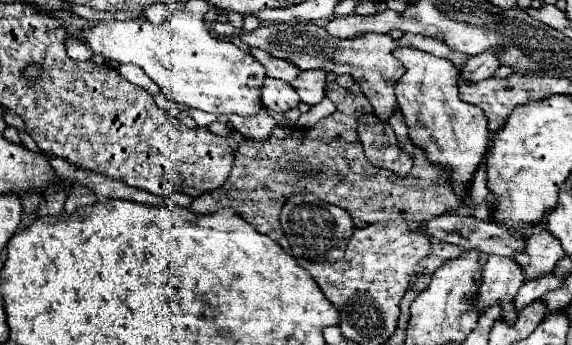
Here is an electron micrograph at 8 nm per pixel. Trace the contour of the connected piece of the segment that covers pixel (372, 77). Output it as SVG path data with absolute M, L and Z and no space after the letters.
M278 24L278 26L260 26L254 32L240 32L240 40L248 46L256 46L266 50L270 56L286 60L294 66L298 66L300 70L324 70L324 72L332 72L332 74L350 74L362 88L362 94L368 98L368 102L374 108L376 118L380 118L382 122L386 122L394 110L398 110L396 104L396 96L394 96L394 86L400 80L400 76L404 74L404 66L400 68L400 62L394 58L394 50L408 46L408 48L418 48L422 52L440 56L450 60L458 72L462 72L462 66L466 64L466 60L470 58L468 54L450 50L442 38L430 38L430 36L422 36L422 34L402 34L402 38L394 40L388 34L360 34L356 38L334 38L330 36L322 26L316 24Z

